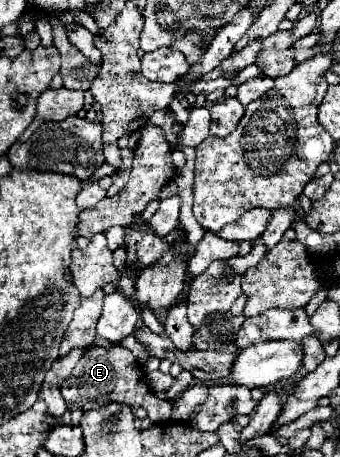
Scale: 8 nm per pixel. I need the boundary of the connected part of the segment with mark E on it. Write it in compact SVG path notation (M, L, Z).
M99 345L89 347L85 351L85 355L79 359L79 363L75 365L75 369L71 371L71 375L61 383L61 393L67 401L67 407L79 407L83 411L103 407L111 401L125 403L129 407L143 407L153 423L171 419L171 411L173 411L171 401L159 399L149 391L145 373L143 373L139 361L123 345L111 345L107 349L99 347Z

